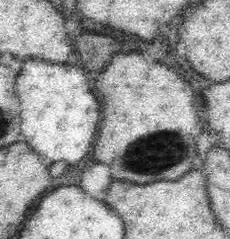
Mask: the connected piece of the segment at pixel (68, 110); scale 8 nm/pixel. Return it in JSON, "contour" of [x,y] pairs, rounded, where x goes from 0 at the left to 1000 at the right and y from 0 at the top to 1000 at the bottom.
{"contour":[[[113,247],[70,318],[70,393],[96,444],[96,510],[87,569],[113,586],[157,644],[174,644],[209,678],[278,674],[291,686],[348,686],[357,653],[391,628],[409,594],[409,561],[426,536],[426,427],[374,351],[374,301],[348,276],[291,264],[243,264],[191,247]]]}

